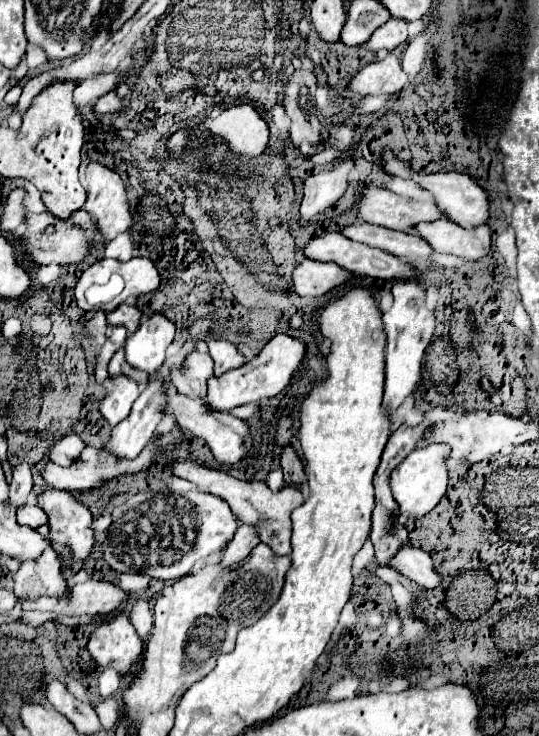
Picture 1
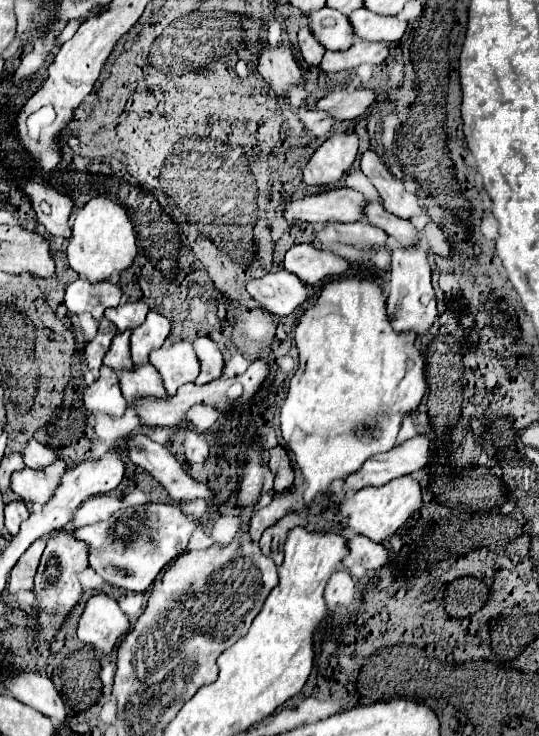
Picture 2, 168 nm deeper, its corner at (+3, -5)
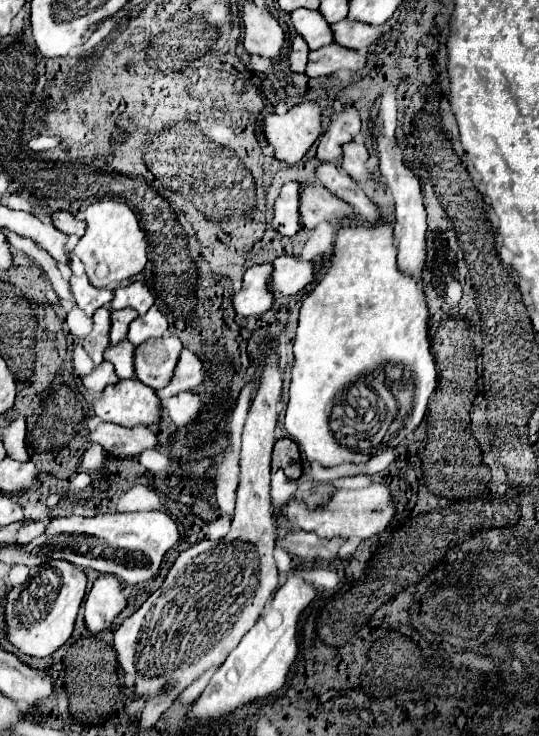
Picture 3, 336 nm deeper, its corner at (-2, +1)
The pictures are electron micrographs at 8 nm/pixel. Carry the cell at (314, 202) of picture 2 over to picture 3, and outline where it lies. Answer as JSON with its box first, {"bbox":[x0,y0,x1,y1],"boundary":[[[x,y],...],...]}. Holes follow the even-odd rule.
{"bbox":[273,182,301,236],"boundary":[[[287,182],[275,202],[275,216],[273,226],[277,232],[285,236],[293,236],[299,230],[299,196],[301,196],[301,184],[299,182]]]}

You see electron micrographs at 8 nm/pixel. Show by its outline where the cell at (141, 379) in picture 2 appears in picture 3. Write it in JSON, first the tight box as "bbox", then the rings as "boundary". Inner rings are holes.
{"bbox":[105,342,135,380],"boundary":[[[119,342],[119,346],[109,346],[105,350],[105,360],[115,366],[115,372],[121,380],[135,378],[135,346],[131,342]]]}

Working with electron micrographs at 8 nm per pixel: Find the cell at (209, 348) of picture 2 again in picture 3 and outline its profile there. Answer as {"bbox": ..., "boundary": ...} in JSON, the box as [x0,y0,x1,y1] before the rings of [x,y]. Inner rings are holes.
{"bbox":[157,350,205,398],"boundary":[[[183,350],[179,356],[179,366],[175,368],[175,378],[171,378],[169,386],[165,386],[157,392],[159,392],[159,398],[169,398],[169,396],[175,396],[179,392],[197,388],[199,384],[203,384],[203,380],[205,380],[203,360],[195,352]]]}

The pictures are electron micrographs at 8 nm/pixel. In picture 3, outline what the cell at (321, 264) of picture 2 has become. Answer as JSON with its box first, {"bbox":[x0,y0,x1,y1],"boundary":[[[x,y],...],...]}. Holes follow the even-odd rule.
{"bbox":[273,256,315,296],"boundary":[[[279,256],[273,260],[273,292],[291,296],[303,290],[315,276],[315,266],[311,260],[301,260],[299,256]]]}

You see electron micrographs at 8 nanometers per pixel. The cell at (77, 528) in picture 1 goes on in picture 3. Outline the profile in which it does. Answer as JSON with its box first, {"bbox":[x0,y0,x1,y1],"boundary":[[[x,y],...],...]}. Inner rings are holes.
{"bbox":[5,560,85,658],"boundary":[[[47,560],[41,566],[33,566],[25,586],[21,586],[21,592],[15,592],[13,588],[7,594],[5,616],[11,644],[19,648],[19,652],[35,658],[45,658],[53,654],[59,646],[67,642],[73,632],[75,616],[85,596],[85,586],[85,572],[81,572],[81,568],[67,560]]]}

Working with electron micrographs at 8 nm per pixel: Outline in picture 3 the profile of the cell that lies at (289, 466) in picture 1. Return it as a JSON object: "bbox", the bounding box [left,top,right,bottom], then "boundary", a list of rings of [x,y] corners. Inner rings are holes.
{"bbox":[271,438,301,480],"boundary":[[[281,438],[273,446],[273,460],[271,460],[271,470],[283,470],[287,478],[297,480],[301,476],[301,454],[299,446],[293,444],[289,438]]]}

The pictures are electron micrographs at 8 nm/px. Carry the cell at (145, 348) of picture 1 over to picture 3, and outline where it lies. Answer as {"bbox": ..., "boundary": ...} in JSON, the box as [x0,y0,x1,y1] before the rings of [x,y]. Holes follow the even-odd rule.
{"bbox":[129,306,169,346],"boundary":[[[151,306],[147,314],[137,316],[131,322],[131,326],[129,326],[129,342],[133,346],[141,346],[149,338],[163,336],[167,332],[167,328],[169,328],[167,316],[157,306]]]}

